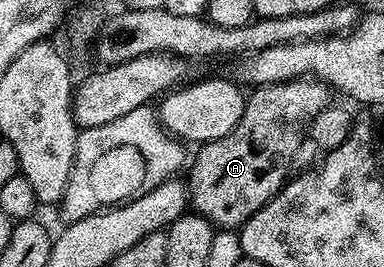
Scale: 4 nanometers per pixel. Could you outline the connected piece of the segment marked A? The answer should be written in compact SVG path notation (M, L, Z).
M295 78L289 82L275 82L257 86L244 99L242 120L234 124L226 136L210 140L199 147L196 159L192 162L192 171L186 177L190 206L197 214L212 222L213 227L222 230L239 231L241 226L271 200L290 177L288 169L300 150L300 133L305 133L305 124L311 123L318 112L322 112L333 101L334 91L319 78Z

